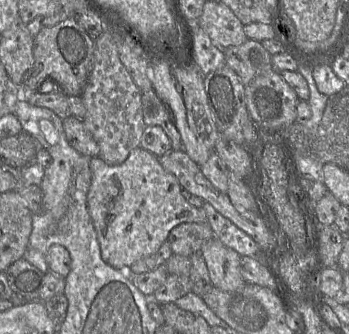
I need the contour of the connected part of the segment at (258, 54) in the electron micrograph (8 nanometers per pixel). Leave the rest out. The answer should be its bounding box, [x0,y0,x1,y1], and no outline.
[223,39,273,86]

